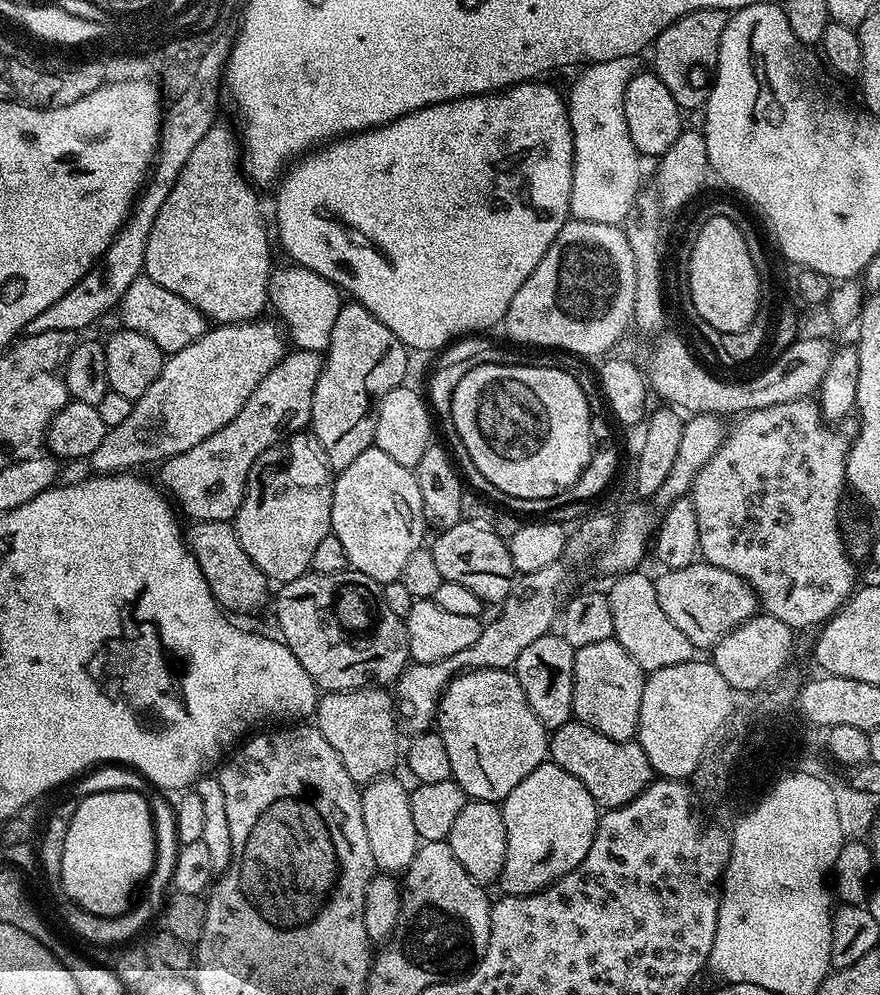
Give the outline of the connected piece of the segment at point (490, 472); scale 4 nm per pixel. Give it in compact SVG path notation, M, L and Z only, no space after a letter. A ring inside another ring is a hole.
M477 363L475 368L468 371L466 378L462 378L456 383L451 389L450 395L452 398L450 417L452 416L452 424L456 427L457 434L460 435L461 446L464 447L465 454L472 459L473 466L480 471L481 478L486 483L493 484L500 491L501 497L513 496L523 500L545 500L556 496L560 492L566 491L571 484L575 484L592 458L594 441L591 436L591 420L594 412L593 409L588 409L590 398L582 390L582 386L578 386L576 379L569 372L563 372L560 368L535 368L533 364Z

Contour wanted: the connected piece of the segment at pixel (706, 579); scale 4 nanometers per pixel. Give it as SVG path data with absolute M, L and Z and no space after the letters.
M697 562L685 568L669 568L655 577L658 603L666 613L666 618L690 638L698 650L711 650L728 632L732 632L742 622L757 615L756 591L738 574L722 570L707 562Z

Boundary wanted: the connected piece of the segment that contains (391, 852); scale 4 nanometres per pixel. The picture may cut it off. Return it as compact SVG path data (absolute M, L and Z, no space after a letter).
M389 774L372 780L363 785L360 793L362 802L362 822L366 822L366 838L370 838L373 865L384 874L400 874L412 864L412 859L418 847L418 837L414 830L414 817L410 814L409 789L404 788L400 780L395 780L395 775Z

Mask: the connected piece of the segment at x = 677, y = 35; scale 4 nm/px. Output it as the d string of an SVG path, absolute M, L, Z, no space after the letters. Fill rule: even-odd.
M722 8L694 10L666 26L666 30L662 30L662 34L656 39L655 74L662 78L662 82L666 82L666 90L674 94L674 102L682 110L700 110L708 102L708 91L712 89L716 79L722 30L726 30L728 17L729 13Z

